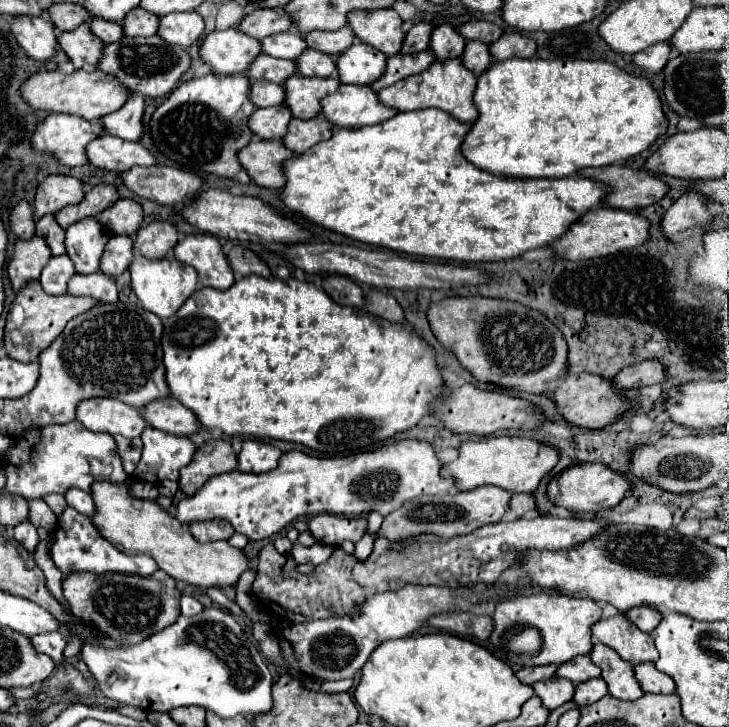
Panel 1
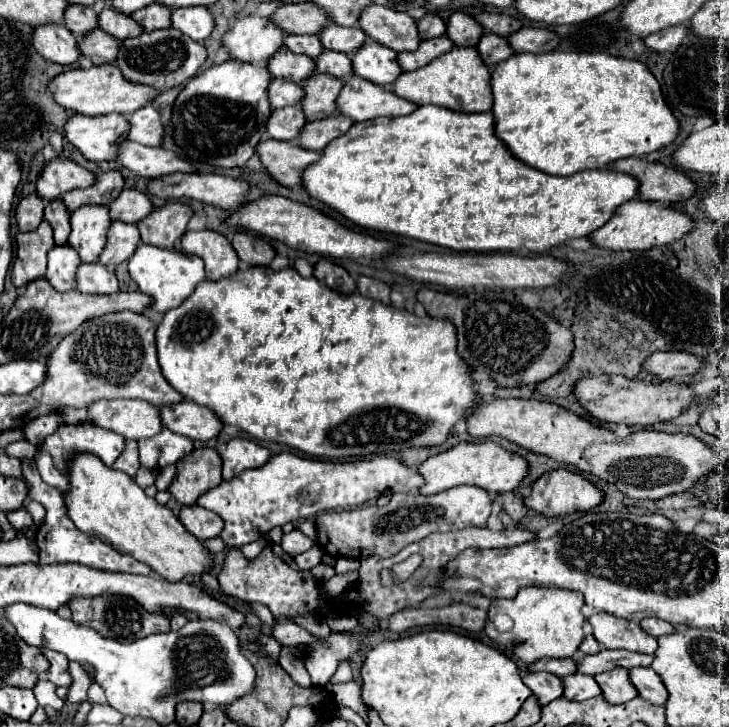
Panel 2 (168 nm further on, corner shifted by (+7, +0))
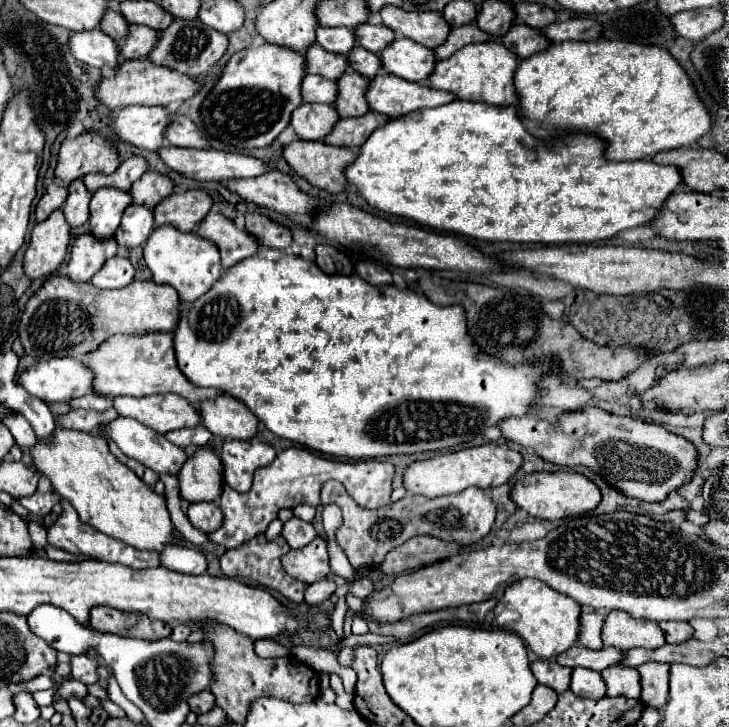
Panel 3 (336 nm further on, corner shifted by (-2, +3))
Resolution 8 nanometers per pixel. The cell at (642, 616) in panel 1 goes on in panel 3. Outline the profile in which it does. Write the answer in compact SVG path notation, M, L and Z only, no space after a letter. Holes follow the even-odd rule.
M661 622L659 626L665 632L665 640L669 644L681 644L693 636L693 628L689 622Z

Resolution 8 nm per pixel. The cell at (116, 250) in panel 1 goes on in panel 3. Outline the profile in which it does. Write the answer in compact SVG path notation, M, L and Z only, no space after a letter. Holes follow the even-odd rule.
M131 204L123 212L121 226L115 232L115 240L119 242L119 246L125 246L125 248L139 246L149 238L153 226L155 226L153 210L137 206L137 204Z

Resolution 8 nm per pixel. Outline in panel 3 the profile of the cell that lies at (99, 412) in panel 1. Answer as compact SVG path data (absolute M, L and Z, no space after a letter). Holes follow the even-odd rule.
M155 394L155 396L117 396L115 410L121 416L135 418L145 426L167 434L177 428L195 428L199 424L199 412L179 394Z

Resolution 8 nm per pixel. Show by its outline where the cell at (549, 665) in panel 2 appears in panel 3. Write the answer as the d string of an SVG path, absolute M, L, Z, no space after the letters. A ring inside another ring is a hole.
M575 644L575 648L569 648L567 652L563 652L563 654L557 658L557 662L559 662L561 666L567 666L567 668L583 666L583 668L601 672L603 668L609 668L609 666L619 664L625 654L627 654L627 652L617 650L617 648L589 650L589 648L583 648L583 646Z

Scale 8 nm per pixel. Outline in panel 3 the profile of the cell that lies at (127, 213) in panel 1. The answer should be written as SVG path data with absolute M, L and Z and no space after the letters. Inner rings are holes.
M145 172L131 188L135 204L155 208L163 198L167 198L175 188L175 182L159 172Z

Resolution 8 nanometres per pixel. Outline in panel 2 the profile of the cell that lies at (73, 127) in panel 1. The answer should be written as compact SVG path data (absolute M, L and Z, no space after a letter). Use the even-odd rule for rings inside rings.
M72 113L66 121L66 139L88 159L106 161L116 157L116 147L126 139L128 123L122 115L110 113L100 117L86 117Z

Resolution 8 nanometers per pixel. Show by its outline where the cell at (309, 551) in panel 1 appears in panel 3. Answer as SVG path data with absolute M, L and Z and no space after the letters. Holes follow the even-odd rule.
M317 536L305 548L289 550L287 556L283 556L283 568L285 572L289 572L289 576L295 576L297 580L303 580L307 584L327 578L331 574L331 568L325 538Z

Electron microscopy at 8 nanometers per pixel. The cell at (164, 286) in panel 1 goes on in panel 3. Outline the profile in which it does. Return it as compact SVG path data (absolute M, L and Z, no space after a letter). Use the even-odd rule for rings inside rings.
M171 224L153 228L143 248L143 256L153 274L153 282L173 286L179 292L181 302L195 302L223 274L219 250L215 248L215 244L211 244L211 240L203 240L195 232L177 232L177 228Z

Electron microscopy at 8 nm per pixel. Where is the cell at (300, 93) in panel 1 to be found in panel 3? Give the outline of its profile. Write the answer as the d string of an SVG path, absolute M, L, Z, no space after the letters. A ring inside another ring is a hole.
M349 70L339 78L339 96L335 100L335 108L341 118L353 118L353 116L363 116L371 108L365 100L365 92L369 88L369 78Z

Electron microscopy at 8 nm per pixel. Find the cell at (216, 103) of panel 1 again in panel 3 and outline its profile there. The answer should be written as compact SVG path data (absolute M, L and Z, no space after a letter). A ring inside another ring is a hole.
M263 44L257 48L245 48L237 54L231 56L227 62L221 80L213 86L209 96L203 102L201 116L205 124L205 132L209 138L231 144L235 150L249 150L249 148L263 148L269 146L289 124L291 114L297 106L301 106L303 98L299 96L299 84L303 82L305 72L305 56L297 50L291 50L287 46L277 46L277 44Z

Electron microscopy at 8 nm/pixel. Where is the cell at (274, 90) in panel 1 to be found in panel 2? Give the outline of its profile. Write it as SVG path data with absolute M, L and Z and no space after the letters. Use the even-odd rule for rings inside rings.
M272 79L270 87L268 87L268 99L270 99L272 109L296 105L304 97L302 87L300 87L300 93L298 93L298 87L300 87L298 83L292 83L286 79Z

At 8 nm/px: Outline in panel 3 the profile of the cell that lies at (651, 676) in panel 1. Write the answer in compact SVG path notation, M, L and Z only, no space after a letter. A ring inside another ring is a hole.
M645 662L637 668L641 676L641 702L645 706L661 708L667 702L669 696L669 664L661 662Z

